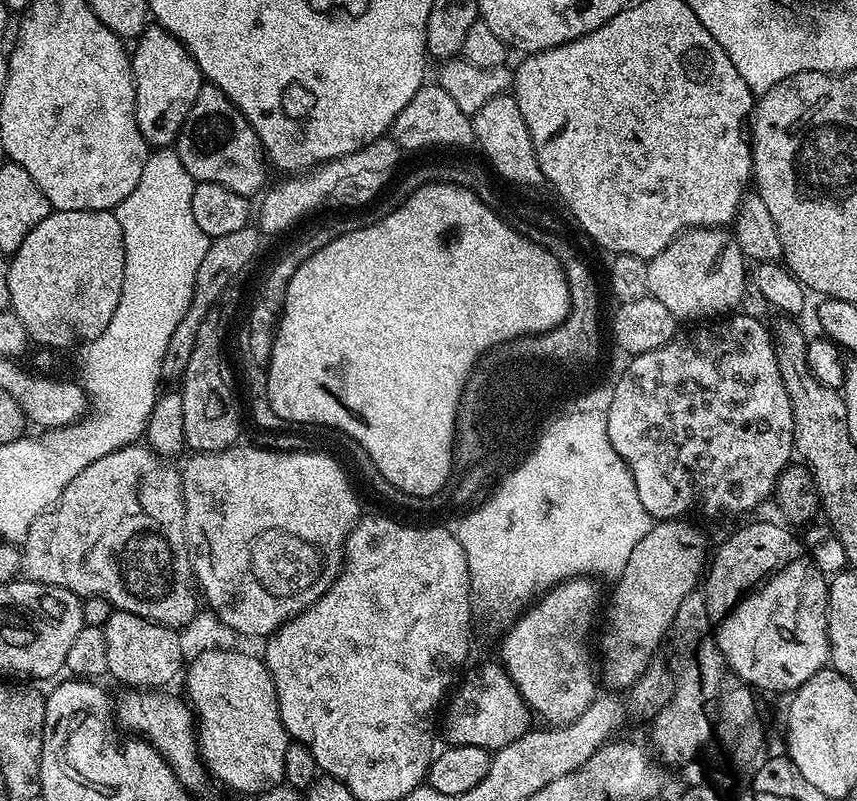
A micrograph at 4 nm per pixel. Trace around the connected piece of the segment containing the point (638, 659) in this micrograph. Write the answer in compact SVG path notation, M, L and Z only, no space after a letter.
M681 518L679 520L662 520L653 523L652 528L646 534L646 538L642 538L642 542L638 542L638 546L634 546L634 550L630 550L630 562L626 562L626 566L620 572L618 579L615 581L616 589L612 592L612 601L608 604L608 621L604 624L604 633L600 636L600 652L598 660L604 663L604 676L602 672L602 680L609 684L609 689L620 690L616 688L624 688L624 690L631 689L633 684L638 682L640 675L648 669L649 664L652 663L656 652L660 648L660 643L664 640L664 635L670 632L672 623L674 622L674 614L678 614L678 606L682 606L682 598L686 598L686 594L697 591L698 585L701 583L702 577L706 572L706 556L704 560L704 540L700 537L700 532L692 524L687 524L687 519Z

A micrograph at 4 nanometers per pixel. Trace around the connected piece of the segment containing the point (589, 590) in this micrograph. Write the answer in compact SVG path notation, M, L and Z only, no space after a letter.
M576 576L573 580L564 580L560 584L554 584L547 592L543 593L535 602L529 603L527 607L521 611L520 615L511 621L508 633L500 640L500 656L498 656L499 663L504 665L504 669L508 671L508 676L514 682L514 686L518 690L518 694L522 694L524 703L532 709L533 713L537 717L540 716L541 721L547 722L552 726L563 726L566 724L572 724L579 716L584 713L585 710L591 706L592 701L596 699L598 695L598 689L596 689L596 680L598 684L598 676L592 673L592 660L594 664L594 652L588 649L588 635L592 632L592 619L596 616L596 607L600 604L600 588L595 584L595 579L586 576Z

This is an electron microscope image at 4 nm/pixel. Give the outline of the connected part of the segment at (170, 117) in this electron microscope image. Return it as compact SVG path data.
M145 28L134 47L130 59L132 77L136 83L138 128L149 149L167 148L175 145L180 137L180 127L186 122L186 114L190 114L190 106L194 106L194 98L198 98L206 81L186 46L182 46L182 42L178 42L178 38L174 38L164 28Z

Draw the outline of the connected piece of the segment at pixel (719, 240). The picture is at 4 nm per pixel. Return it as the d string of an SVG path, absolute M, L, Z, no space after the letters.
M689 228L674 237L670 246L647 261L647 265L648 295L662 302L662 306L666 306L677 321L704 322L739 309L746 281L746 259L731 231L724 228Z

